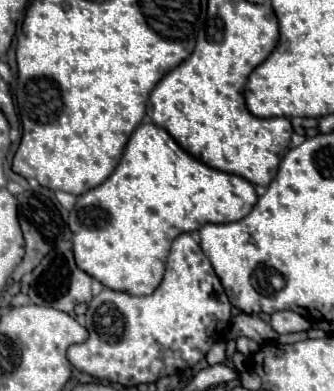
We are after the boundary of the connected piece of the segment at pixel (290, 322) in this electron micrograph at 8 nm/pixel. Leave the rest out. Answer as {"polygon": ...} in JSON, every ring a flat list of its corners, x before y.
{"polygon":[[289,310,275,312,271,316,271,326,273,326,273,330,277,330,277,334,301,332,301,330,309,330,311,328,311,324,303,316,299,316,297,312,289,312]]}

